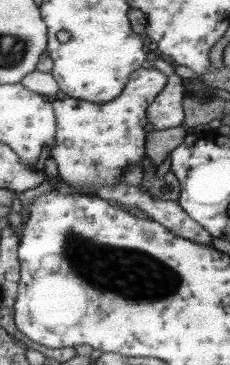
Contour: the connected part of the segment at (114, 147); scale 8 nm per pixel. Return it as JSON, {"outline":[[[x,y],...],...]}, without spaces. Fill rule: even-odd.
{"outline":[[[142,68],[132,72],[124,92],[111,102],[95,104],[93,101],[77,100],[69,97],[57,99],[54,102],[56,108],[56,136],[55,147],[51,151],[51,157],[58,164],[59,177],[65,185],[97,185],[97,187],[111,187],[119,185],[130,166],[141,166],[146,155],[145,126],[148,124],[149,105],[159,96],[166,85],[165,73],[154,68]]]}

